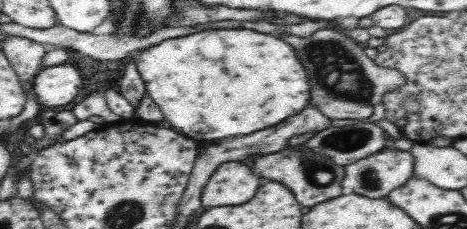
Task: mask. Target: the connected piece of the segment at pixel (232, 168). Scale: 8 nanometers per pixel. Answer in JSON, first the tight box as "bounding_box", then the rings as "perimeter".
{"bounding_box":[203,162,259,206],"perimeter":[[[241,162],[221,164],[203,188],[203,206],[237,206],[253,198],[259,188],[259,176]]]}

